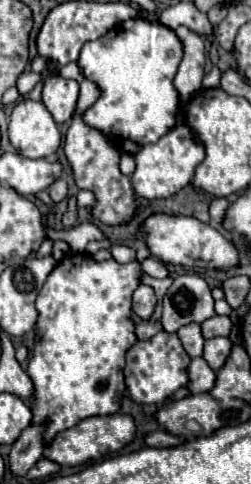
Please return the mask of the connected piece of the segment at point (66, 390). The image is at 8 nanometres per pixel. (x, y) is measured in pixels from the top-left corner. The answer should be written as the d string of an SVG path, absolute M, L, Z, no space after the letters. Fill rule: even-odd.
M68 255L46 279L38 299L38 323L36 333L40 341L36 343L34 355L28 361L28 377L34 383L34 395L30 407L34 413L32 425L44 425L44 443L48 445L60 431L74 427L86 417L94 415L112 415L120 409L126 385L122 383L122 369L126 351L138 341L134 333L132 317L132 293L140 285L140 263L132 261L126 265L116 263L114 259L96 263L88 255Z

